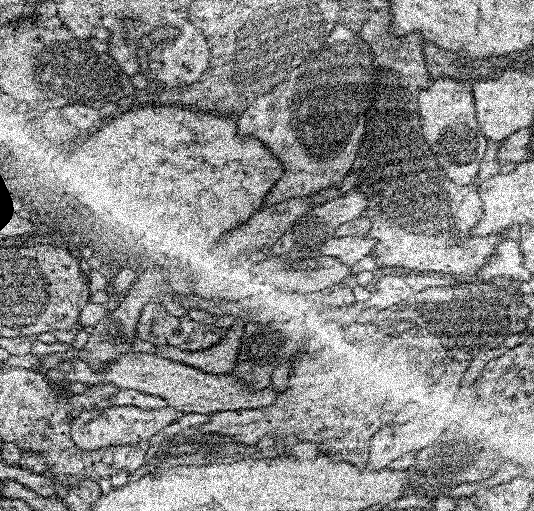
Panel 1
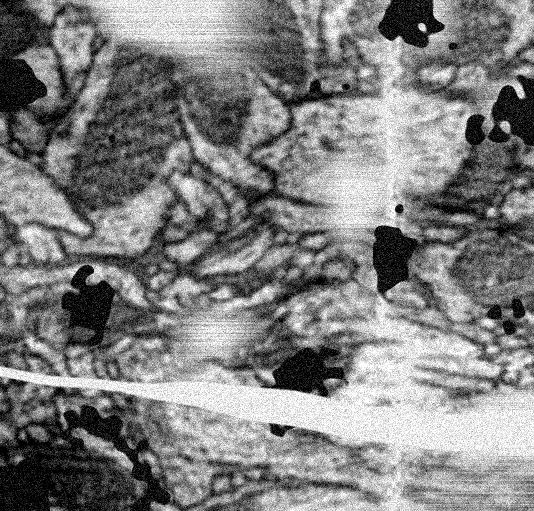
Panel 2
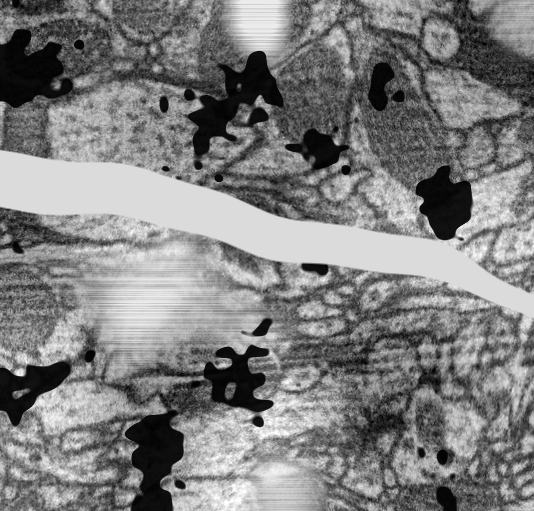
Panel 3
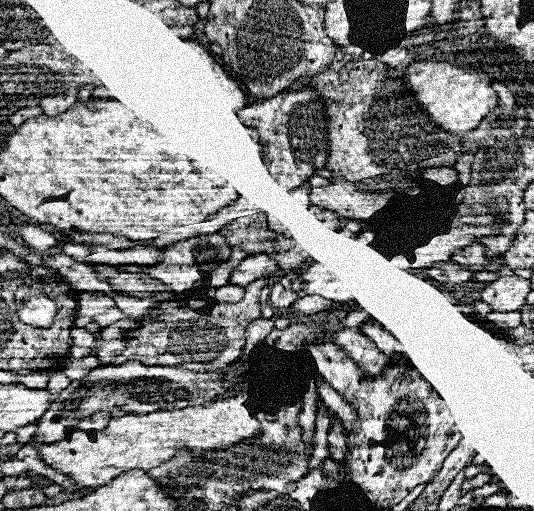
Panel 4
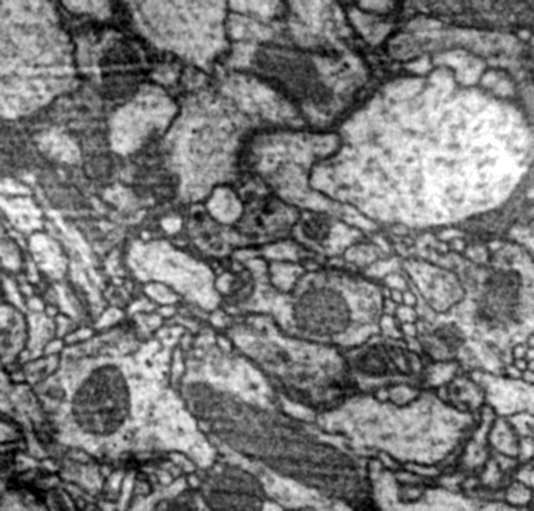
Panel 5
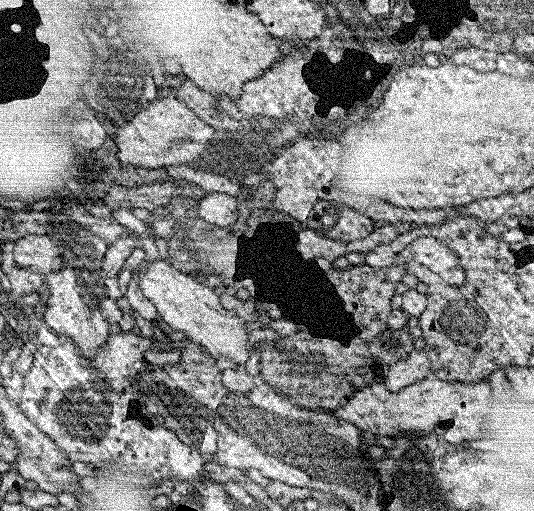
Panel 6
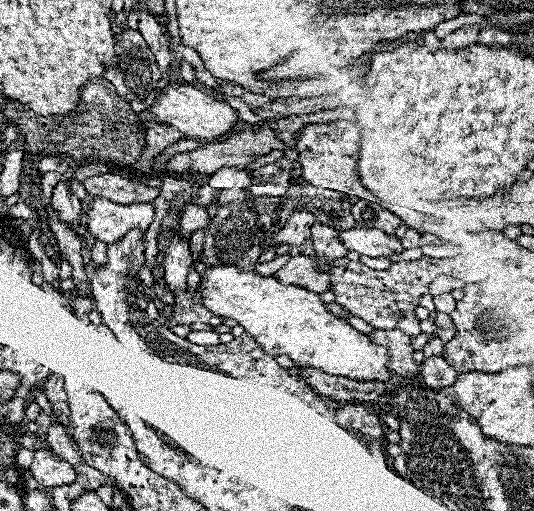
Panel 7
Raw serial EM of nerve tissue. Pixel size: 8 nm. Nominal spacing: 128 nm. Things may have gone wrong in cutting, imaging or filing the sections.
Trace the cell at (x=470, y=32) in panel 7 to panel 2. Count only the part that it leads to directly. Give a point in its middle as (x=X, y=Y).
(x=439, y=75)

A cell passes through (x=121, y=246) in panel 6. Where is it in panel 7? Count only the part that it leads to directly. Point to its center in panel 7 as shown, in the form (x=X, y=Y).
(x=192, y=219)

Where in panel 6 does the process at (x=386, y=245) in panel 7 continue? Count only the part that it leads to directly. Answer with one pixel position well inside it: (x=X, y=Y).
(x=307, y=244)

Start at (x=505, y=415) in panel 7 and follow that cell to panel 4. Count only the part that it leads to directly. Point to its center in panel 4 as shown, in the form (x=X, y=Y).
(x=135, y=442)

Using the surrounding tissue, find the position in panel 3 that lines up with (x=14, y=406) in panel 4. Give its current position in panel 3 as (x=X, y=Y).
(x=60, y=408)

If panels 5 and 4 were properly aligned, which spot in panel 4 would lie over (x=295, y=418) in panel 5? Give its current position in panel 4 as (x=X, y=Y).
(x=220, y=437)

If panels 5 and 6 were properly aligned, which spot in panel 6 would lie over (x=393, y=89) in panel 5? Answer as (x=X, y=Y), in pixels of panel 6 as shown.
(x=411, y=74)

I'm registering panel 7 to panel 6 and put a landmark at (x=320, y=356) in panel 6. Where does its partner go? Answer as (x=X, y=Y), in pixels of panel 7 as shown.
(x=356, y=344)

